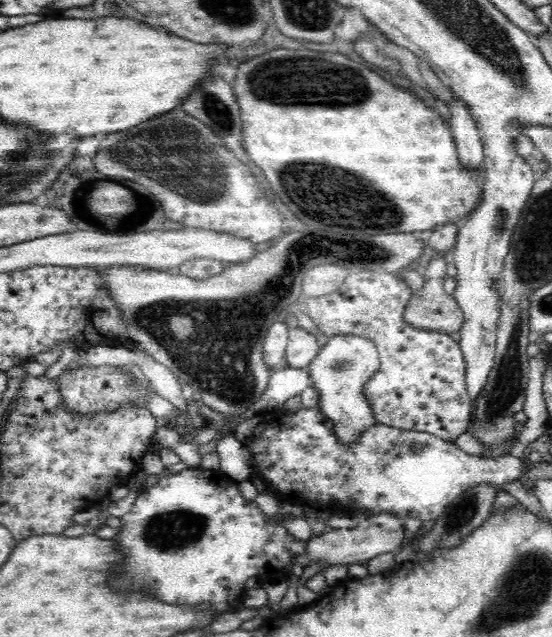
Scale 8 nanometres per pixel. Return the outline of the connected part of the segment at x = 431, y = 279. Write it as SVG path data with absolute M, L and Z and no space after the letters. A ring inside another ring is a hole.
M454 251L450 254L440 256L438 254L435 259L430 261L424 273L424 283L421 289L415 290L408 307L404 309L403 320L408 325L416 329L430 329L432 331L441 331L442 333L454 334L458 332L464 323L462 310L458 307L458 302L451 295L444 292L443 282L448 279L447 267L452 261Z

